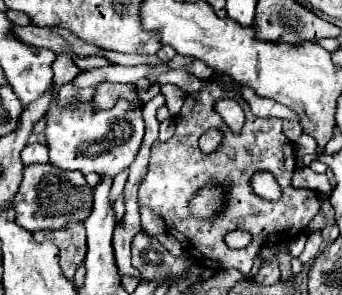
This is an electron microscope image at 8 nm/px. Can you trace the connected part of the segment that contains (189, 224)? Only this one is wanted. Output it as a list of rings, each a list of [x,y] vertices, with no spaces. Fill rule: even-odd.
[[[211,85],[185,99],[179,117],[175,117],[175,135],[165,143],[155,141],[151,145],[149,167],[139,187],[139,205],[149,207],[153,213],[161,215],[167,225],[167,233],[173,235],[185,253],[193,257],[201,267],[209,267],[213,271],[219,271],[221,267],[235,267],[247,275],[253,267],[255,255],[263,245],[279,245],[283,241],[291,241],[321,209],[317,191],[291,187],[295,163],[293,143],[283,135],[281,119],[257,117],[251,113],[249,103],[241,95],[233,95],[219,85]],[[225,97],[235,99],[245,111],[247,119],[241,135],[233,135],[221,115],[215,111],[215,103]],[[209,129],[221,131],[223,141],[213,153],[205,155],[199,149],[199,139]],[[255,171],[269,171],[275,175],[283,191],[283,197],[279,201],[265,201],[253,193],[249,177]],[[209,181],[217,181],[227,189],[227,203],[223,211],[219,211],[219,215],[211,217],[209,221],[195,219],[189,215],[187,203],[191,195]],[[235,229],[247,229],[253,235],[253,241],[245,249],[227,249],[223,237]]]

